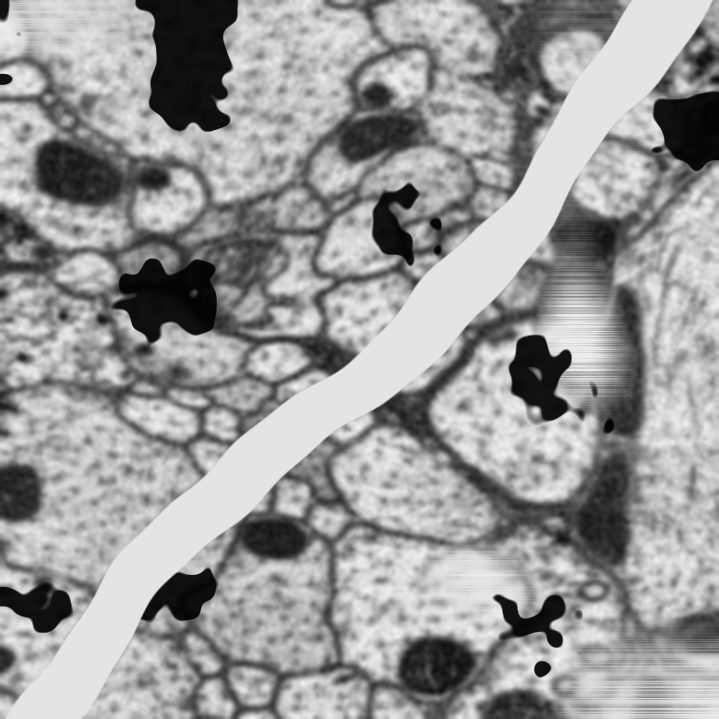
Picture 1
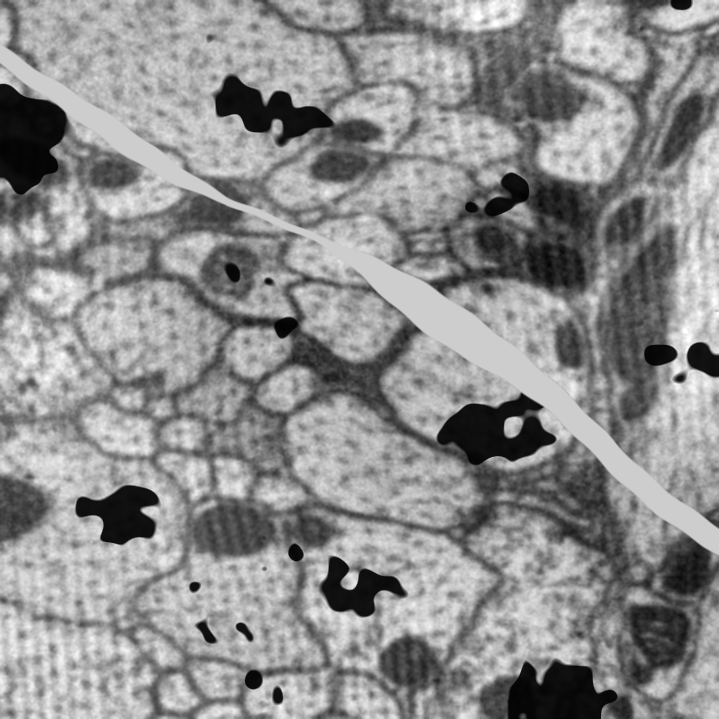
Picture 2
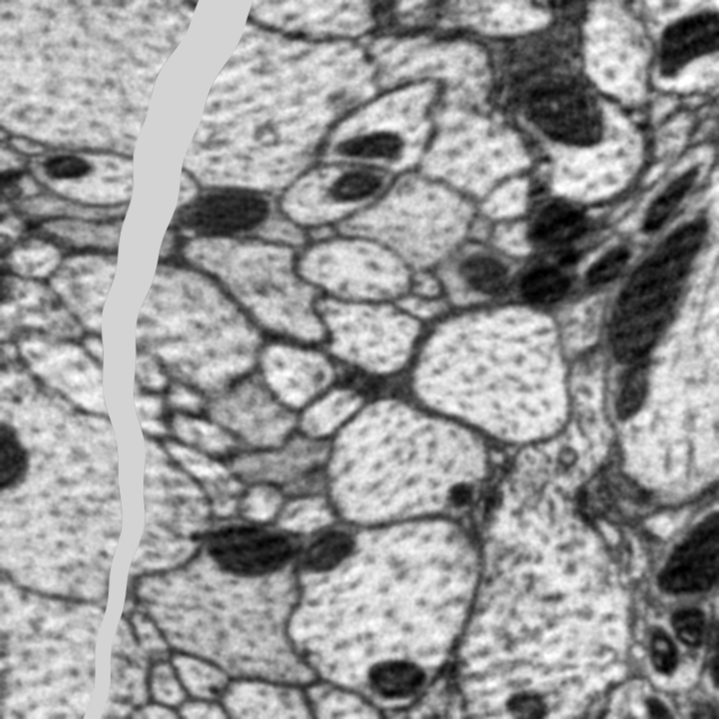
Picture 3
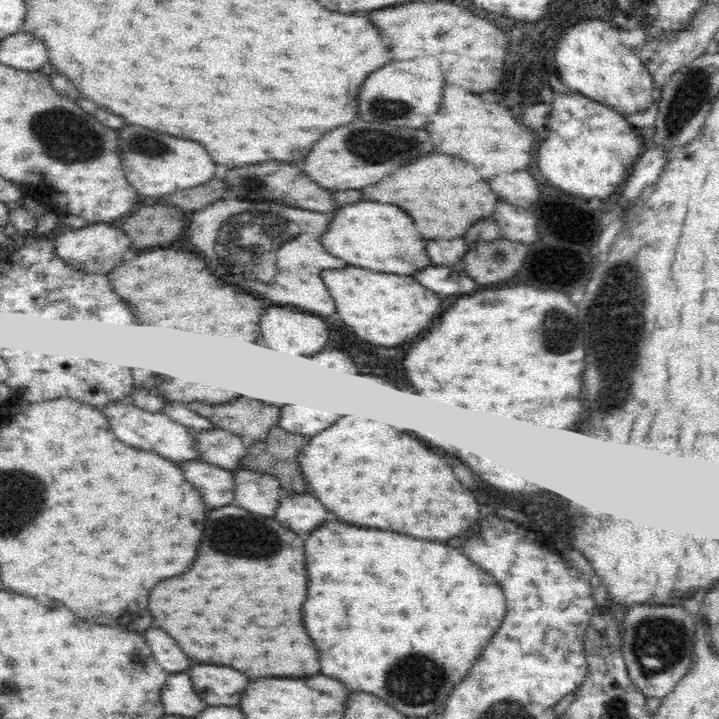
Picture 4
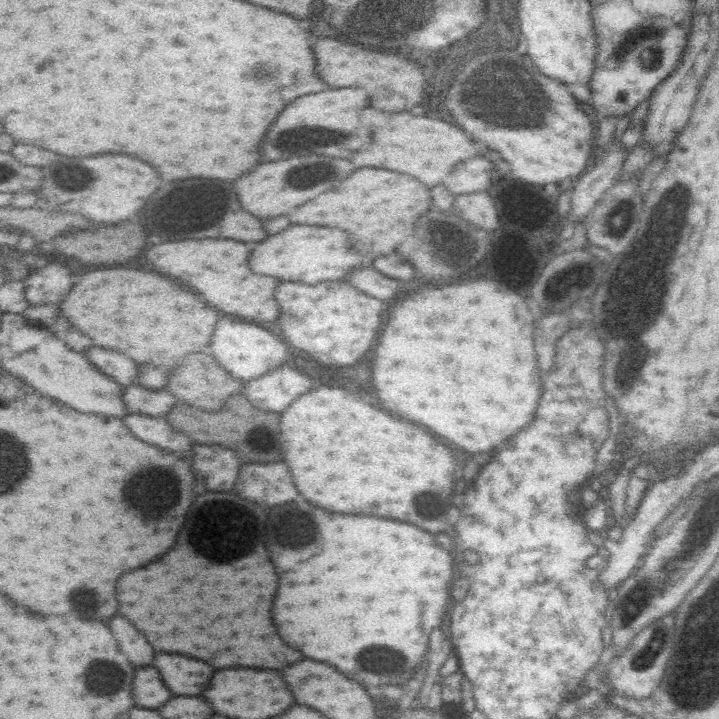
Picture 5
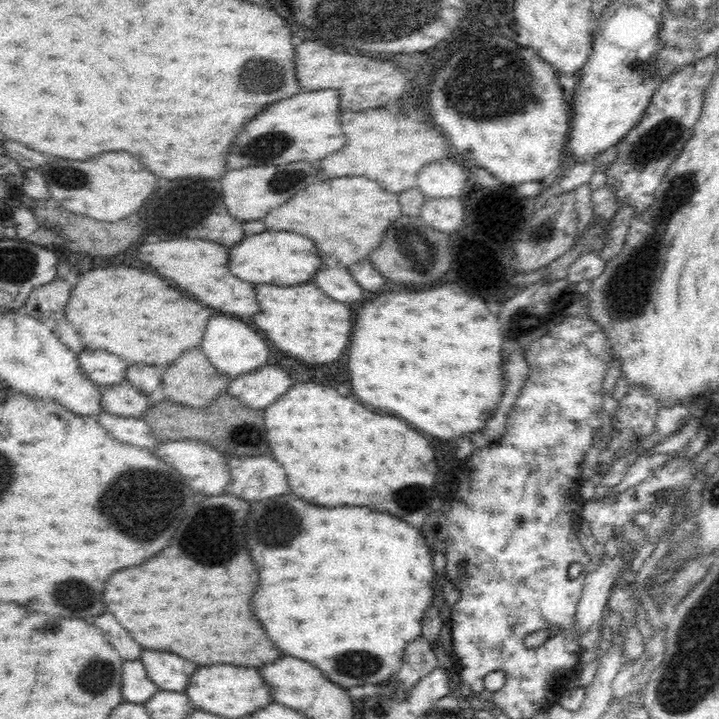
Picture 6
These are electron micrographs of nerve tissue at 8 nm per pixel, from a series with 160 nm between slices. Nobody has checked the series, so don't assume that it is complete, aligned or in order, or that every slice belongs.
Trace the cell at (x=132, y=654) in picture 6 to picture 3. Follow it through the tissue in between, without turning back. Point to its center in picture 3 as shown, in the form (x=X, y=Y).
(x=149, y=638)

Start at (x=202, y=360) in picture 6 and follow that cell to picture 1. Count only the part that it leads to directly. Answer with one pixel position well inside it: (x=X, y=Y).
(x=245, y=394)

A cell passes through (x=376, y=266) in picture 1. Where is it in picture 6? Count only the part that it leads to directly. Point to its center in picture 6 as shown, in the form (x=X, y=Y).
(x=286, y=260)

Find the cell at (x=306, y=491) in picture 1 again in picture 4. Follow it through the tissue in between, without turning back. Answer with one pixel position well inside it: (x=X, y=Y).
(x=258, y=493)

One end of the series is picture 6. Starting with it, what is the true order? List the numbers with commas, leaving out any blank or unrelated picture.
6, 5, 3, 2, 4, 1

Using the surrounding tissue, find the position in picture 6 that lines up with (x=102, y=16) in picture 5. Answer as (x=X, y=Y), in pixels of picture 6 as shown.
(x=111, y=24)

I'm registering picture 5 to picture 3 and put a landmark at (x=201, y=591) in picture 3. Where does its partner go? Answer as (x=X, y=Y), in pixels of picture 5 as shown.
(x=191, y=580)

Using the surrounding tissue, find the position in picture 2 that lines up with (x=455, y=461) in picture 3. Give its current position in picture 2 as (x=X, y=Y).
(x=429, y=484)

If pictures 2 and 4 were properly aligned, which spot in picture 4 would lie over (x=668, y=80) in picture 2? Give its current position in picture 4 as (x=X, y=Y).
(x=648, y=104)

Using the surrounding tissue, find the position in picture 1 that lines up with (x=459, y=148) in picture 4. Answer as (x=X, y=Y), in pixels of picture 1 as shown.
(x=426, y=130)

